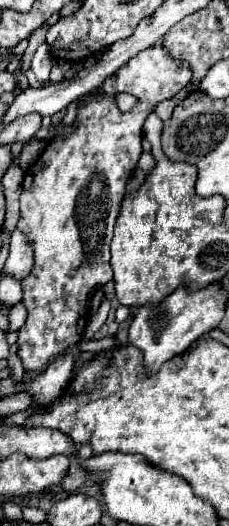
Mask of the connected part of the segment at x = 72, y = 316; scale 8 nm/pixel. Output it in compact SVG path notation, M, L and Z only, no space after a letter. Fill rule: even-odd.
M149 47L135 55L127 65L123 65L115 75L111 75L99 93L103 97L87 97L87 103L81 105L77 115L77 129L67 133L65 137L53 139L37 161L25 171L23 179L23 193L21 193L21 219L17 229L29 239L33 247L33 271L21 279L23 299L21 303L27 307L27 321L17 331L17 355L23 361L27 373L43 371L51 361L55 361L67 347L81 341L81 333L85 331L89 307L87 299L95 287L103 287L107 281L113 279L113 271L109 265L109 243L113 237L115 219L119 213L119 203L125 195L125 183L131 171L137 167L141 157L141 141L143 141L143 121L153 111L159 101L171 99L177 95L187 83L191 81L189 65L175 63L169 53L161 47ZM115 93L133 93L139 97L139 105L129 113L121 113L113 101Z

